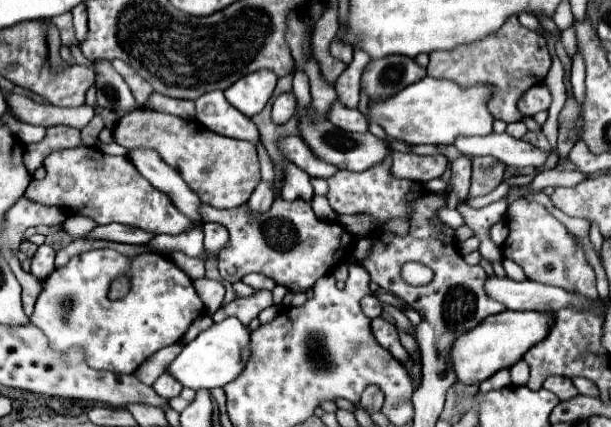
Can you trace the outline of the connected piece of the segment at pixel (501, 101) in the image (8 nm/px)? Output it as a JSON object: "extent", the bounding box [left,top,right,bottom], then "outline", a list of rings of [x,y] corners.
{"extent":[427,17,551,123],"outline":[[[517,17],[509,19],[501,31],[471,43],[469,47],[455,47],[453,51],[433,51],[431,61],[427,65],[427,75],[435,79],[449,79],[457,83],[459,87],[467,89],[473,85],[491,85],[493,95],[487,103],[489,111],[495,115],[495,119],[503,119],[505,123],[513,123],[521,119],[523,115],[517,111],[519,97],[533,85],[541,83],[551,67],[551,55],[547,51],[545,39],[525,29]]]}

